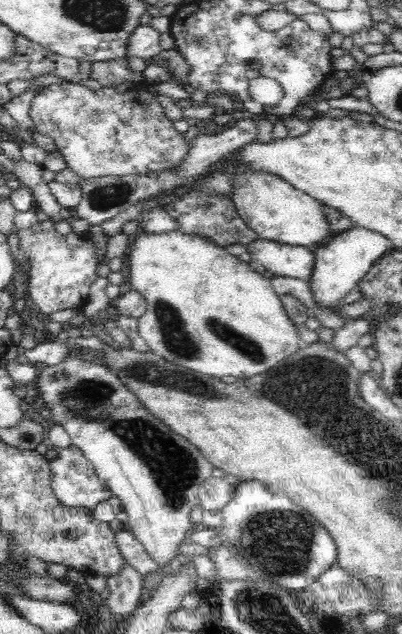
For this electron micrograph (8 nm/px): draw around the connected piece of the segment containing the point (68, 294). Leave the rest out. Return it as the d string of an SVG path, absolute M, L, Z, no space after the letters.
M52 219L35 224L28 229L17 229L17 238L20 245L20 260L29 262L29 286L27 286L27 299L40 318L47 317L53 313L65 309L82 309L89 298L89 288L97 278L96 268L98 267L98 256L93 242L86 234L75 234L71 232L62 236L55 229Z

